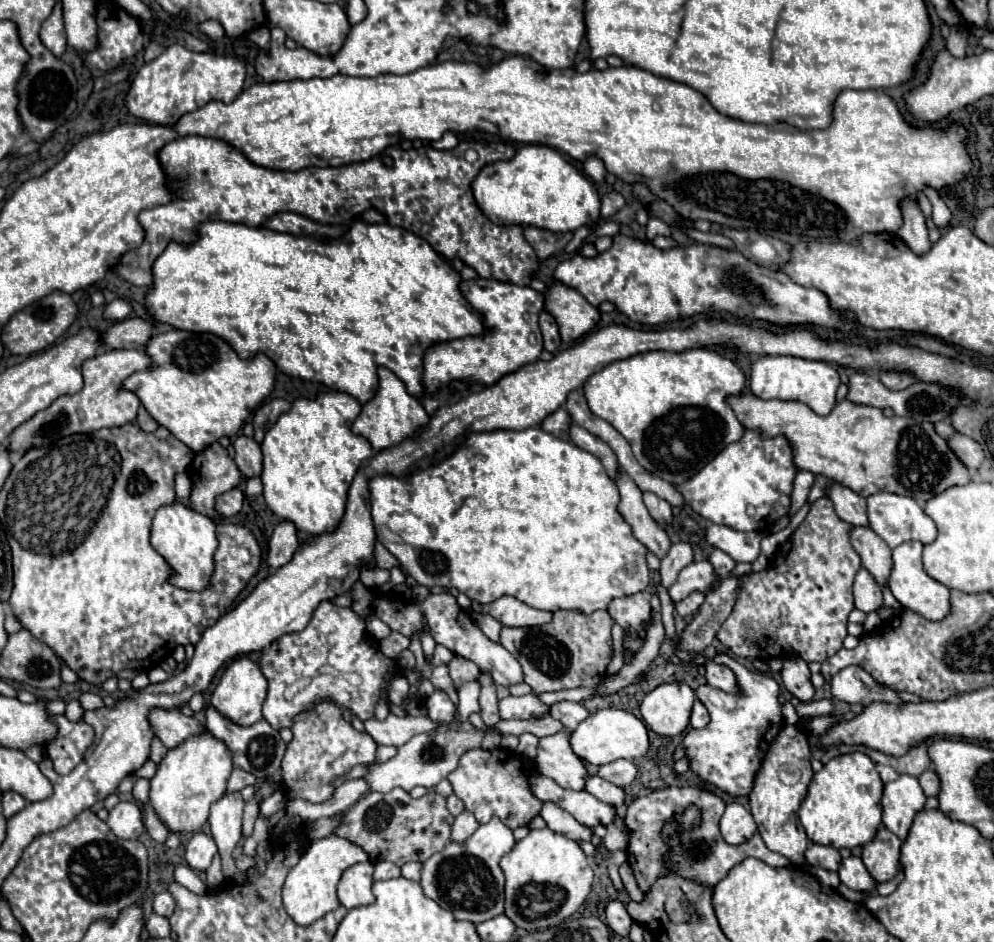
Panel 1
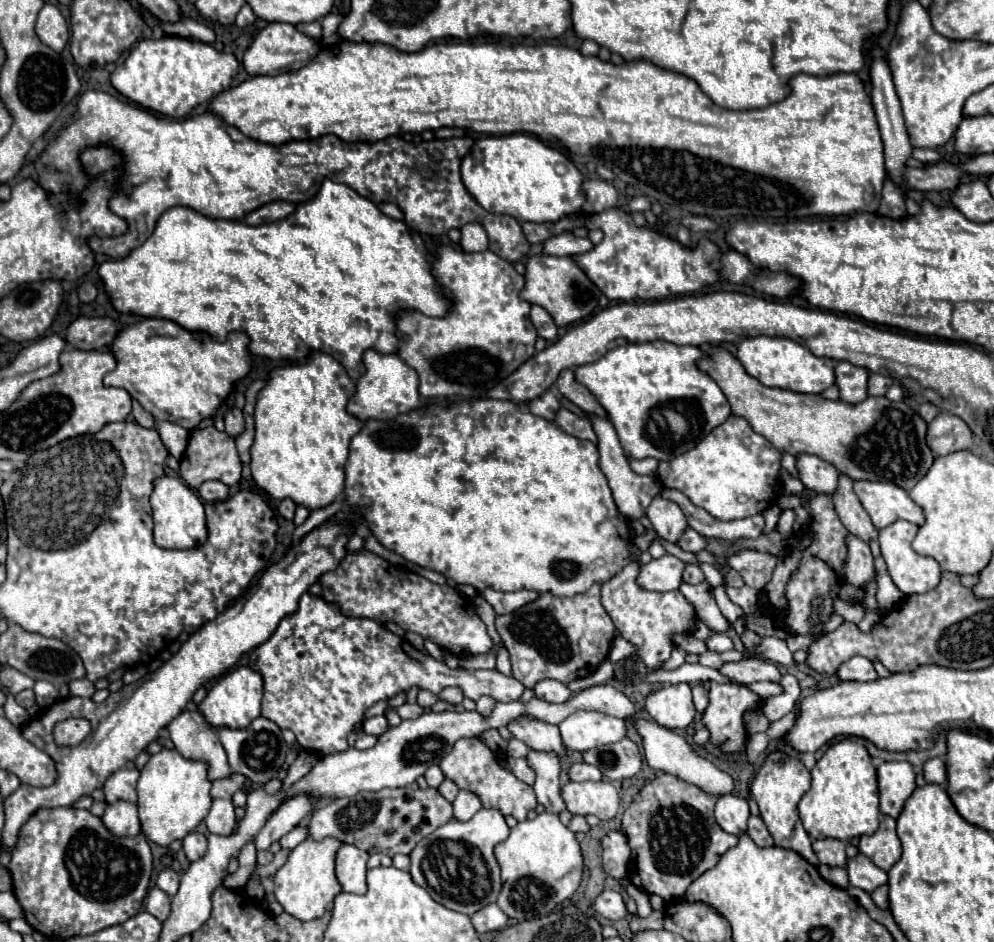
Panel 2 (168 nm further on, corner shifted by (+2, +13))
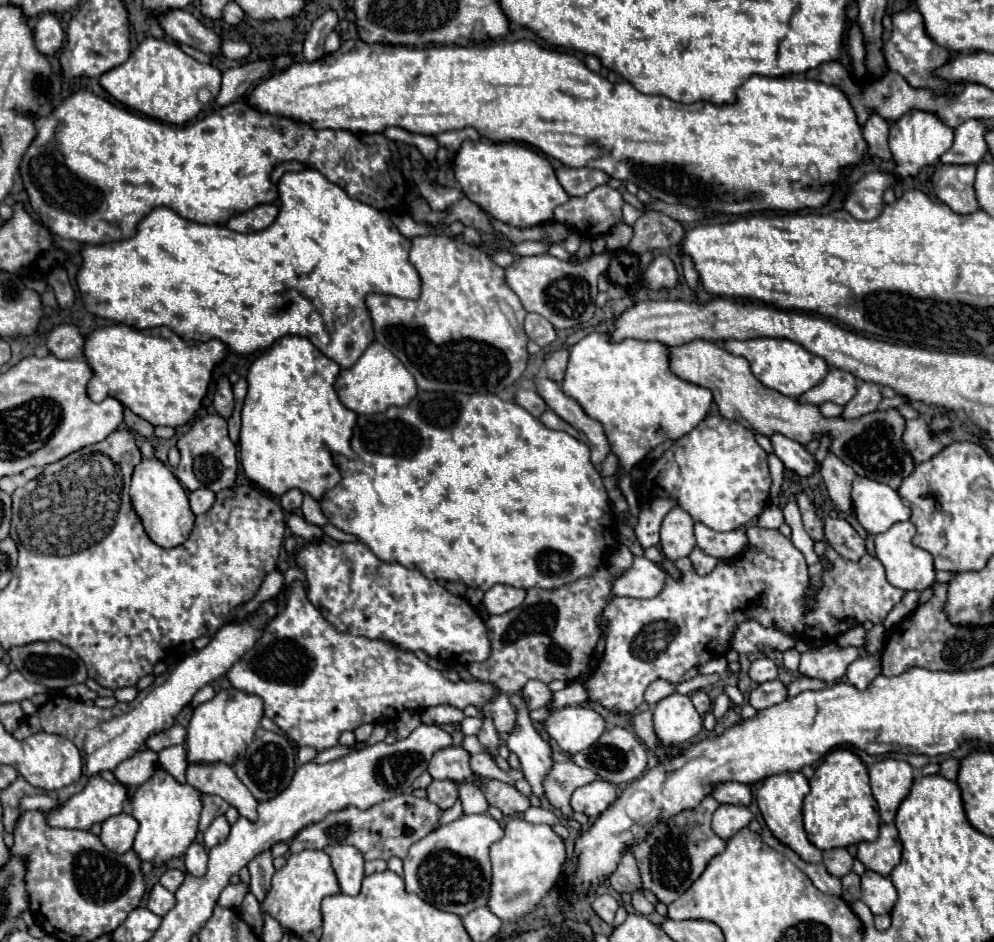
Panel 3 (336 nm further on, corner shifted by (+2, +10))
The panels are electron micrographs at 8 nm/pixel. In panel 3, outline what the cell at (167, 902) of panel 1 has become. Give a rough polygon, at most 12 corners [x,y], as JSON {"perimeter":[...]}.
{"perimeter":[[166,870],[160,878],[166,890],[176,892],[184,880],[182,870]]}

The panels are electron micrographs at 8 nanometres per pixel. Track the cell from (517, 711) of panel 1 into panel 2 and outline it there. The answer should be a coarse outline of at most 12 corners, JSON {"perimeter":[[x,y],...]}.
{"perimeter":[[304,593],[250,653],[262,715],[302,749],[346,751],[376,701],[412,685],[518,701]]}

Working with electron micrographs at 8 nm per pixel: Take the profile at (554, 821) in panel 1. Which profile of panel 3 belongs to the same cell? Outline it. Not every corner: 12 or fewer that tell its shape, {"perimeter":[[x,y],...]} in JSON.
{"perimeter":[[512,694],[516,724],[506,746],[520,758],[534,796],[552,768],[552,748],[532,726],[524,698]]}

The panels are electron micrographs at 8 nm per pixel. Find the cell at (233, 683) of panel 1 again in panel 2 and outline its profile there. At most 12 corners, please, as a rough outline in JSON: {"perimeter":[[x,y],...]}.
{"perimeter":[[242,665],[200,703],[212,727],[244,729],[260,715],[262,677]]}

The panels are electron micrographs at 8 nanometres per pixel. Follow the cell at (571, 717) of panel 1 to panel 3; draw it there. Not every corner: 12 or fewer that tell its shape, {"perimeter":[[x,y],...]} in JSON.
{"perimeter":[[540,680],[522,688],[528,710],[544,708],[552,700],[550,688]]}

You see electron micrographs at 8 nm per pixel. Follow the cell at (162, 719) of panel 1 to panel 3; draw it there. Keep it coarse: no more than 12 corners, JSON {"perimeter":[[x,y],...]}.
{"perimeter":[[190,764],[186,780],[256,822],[258,800],[226,764]]}

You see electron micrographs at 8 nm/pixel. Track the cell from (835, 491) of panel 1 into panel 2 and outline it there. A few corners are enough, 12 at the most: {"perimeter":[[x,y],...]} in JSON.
{"perimeter":[[800,455],[804,487],[836,493],[840,473],[816,455]]}

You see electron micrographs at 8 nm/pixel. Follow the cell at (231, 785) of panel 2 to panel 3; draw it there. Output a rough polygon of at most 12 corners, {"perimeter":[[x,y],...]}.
{"perimeter":[[202,794],[200,832],[230,806],[220,796]]}

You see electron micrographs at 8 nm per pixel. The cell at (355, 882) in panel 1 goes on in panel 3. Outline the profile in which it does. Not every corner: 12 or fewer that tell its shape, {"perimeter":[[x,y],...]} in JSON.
{"perimeter":[[348,844],[326,846],[340,890],[356,896],[364,858]]}

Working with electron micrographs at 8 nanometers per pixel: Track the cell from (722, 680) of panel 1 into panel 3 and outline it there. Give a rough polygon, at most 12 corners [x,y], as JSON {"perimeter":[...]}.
{"perimeter":[[770,658],[750,666],[750,678],[758,684],[774,680],[778,668]]}

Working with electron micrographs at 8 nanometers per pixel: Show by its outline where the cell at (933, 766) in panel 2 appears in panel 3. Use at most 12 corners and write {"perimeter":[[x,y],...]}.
{"perimeter":[[948,758],[940,764],[940,776],[956,780],[960,762]]}

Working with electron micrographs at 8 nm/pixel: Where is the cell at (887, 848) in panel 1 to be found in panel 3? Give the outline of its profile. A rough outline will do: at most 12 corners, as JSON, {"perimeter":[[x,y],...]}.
{"perimeter":[[882,824],[874,842],[860,842],[856,858],[888,876],[900,864],[894,824]]}

